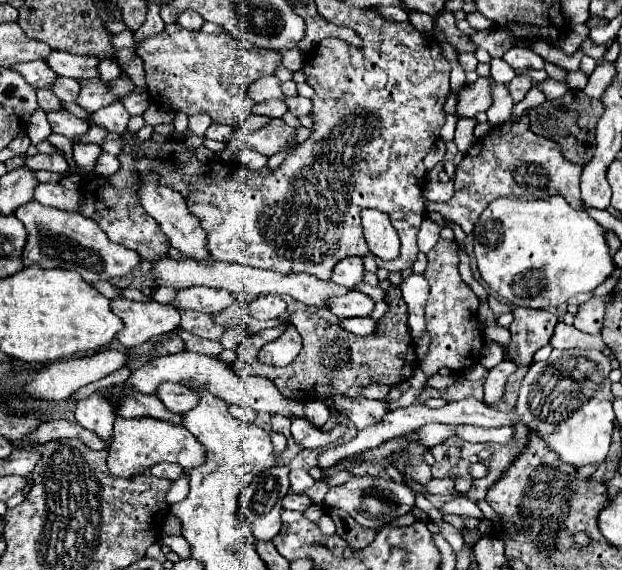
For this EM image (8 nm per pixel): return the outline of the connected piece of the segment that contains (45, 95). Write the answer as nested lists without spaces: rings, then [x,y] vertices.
[[[38,90],[38,104],[44,112],[62,112],[62,100],[52,90]]]

